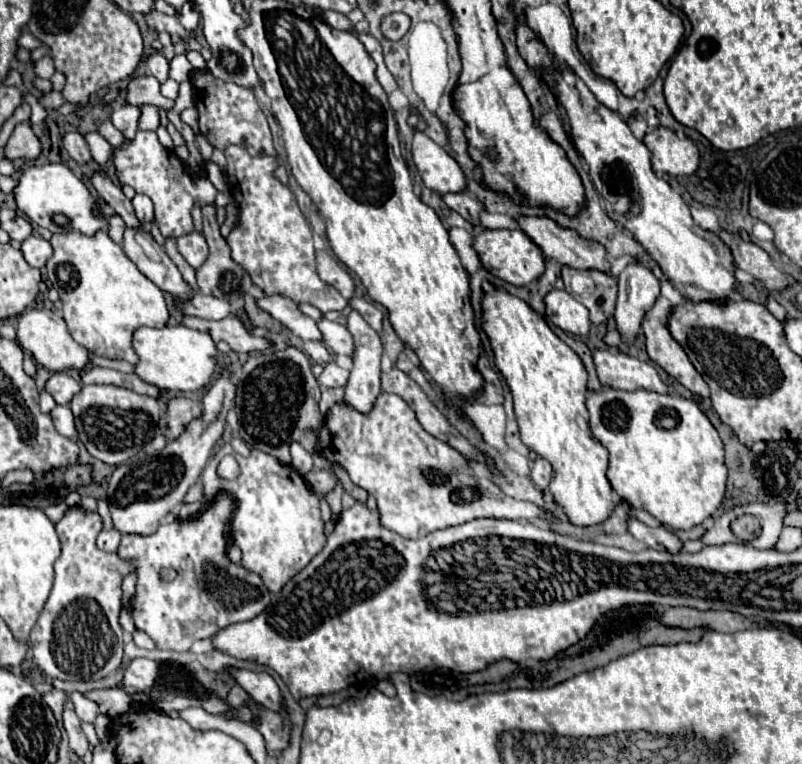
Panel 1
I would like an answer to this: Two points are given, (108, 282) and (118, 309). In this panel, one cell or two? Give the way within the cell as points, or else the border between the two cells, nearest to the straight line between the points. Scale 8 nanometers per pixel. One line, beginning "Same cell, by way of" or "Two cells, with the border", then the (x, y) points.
Same cell, by way of (108, 300)

